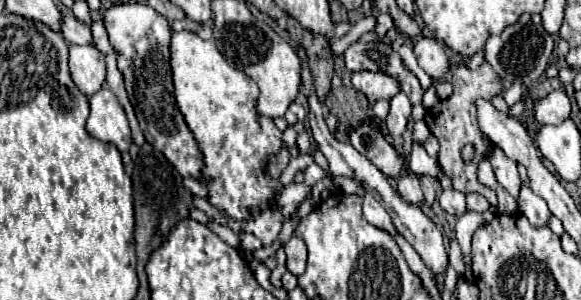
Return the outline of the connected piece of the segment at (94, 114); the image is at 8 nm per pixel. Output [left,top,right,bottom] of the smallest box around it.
[87,87,133,153]

